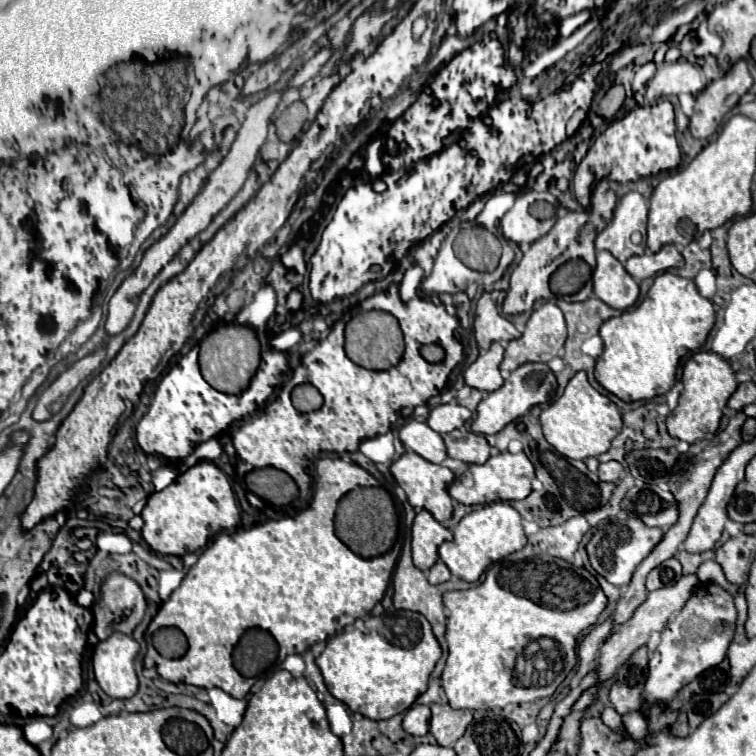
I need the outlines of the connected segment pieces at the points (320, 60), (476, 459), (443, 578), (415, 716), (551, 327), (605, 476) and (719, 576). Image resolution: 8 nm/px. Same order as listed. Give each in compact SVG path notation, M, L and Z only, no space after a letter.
M322 49L320 53L316 53L308 63L304 63L304 67L292 77L292 81L290 81L290 85L292 87L300 87L304 81L308 81L312 75L316 75L318 71L320 71L320 67L328 61L328 57L332 55L332 51L330 49Z
M456 429L452 433L444 433L442 439L446 443L448 457L452 459L460 459L464 463L484 463L490 457L490 445L484 435Z
M436 561L436 565L426 573L428 575L428 583L432 583L432 585L438 585L438 583L446 583L446 581L450 581L450 571L448 571L448 567L442 563L442 561Z
M412 705L402 721L402 727L410 735L426 735L430 721L430 707L426 705Z
M552 299L540 301L535 305L534 311L526 323L524 333L518 339L512 339L508 343L504 361L500 363L500 371L510 373L524 363L538 363L538 361L548 363L550 359L554 359L560 353L560 349L564 347L564 341L566 341L566 323L564 323L564 315L562 315L560 307Z
M616 461L600 463L600 467L598 467L598 477L600 477L600 481L610 481L610 483L614 483L614 481L618 481L620 473L622 473L622 465L616 463Z
M708 560L699 567L699 580L701 583L716 583L725 590L738 591L741 586L730 583L715 560Z

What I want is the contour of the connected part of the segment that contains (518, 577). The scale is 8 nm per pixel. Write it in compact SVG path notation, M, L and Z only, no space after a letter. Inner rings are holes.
M538 555L528 561L502 559L486 571L486 579L466 591L444 593L448 609L446 643L448 659L442 673L442 687L452 709L496 709L508 703L536 701L550 697L576 665L576 643L582 631L598 621L608 599L594 575L578 575L570 563L558 557ZM536 639L552 639L552 645L530 645Z

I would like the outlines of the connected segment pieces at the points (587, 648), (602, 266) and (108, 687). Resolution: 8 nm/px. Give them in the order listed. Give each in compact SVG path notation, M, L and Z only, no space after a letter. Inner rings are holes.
M608 617L604 623L596 625L588 635L584 635L584 639L582 639L579 646L579 665L576 671L576 675L579 679L582 679L584 675L592 669L592 661L596 659L598 647L600 647L602 641L610 635L612 625L614 625L614 619Z
M604 251L596 253L596 261L598 265L592 273L596 297L602 299L612 309L624 311L632 307L640 291L638 291L636 281L622 267L622 263Z
M112 633L96 645L92 657L94 675L102 691L112 699L130 699L138 691L134 673L138 649L138 643L124 633Z

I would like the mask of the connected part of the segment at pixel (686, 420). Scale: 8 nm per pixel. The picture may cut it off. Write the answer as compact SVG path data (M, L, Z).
M696 351L682 369L682 395L678 407L668 415L666 425L672 437L678 437L686 443L696 443L706 437L706 433L716 433L722 417L722 409L726 407L730 395L738 387L736 373L728 359L712 353L712 351Z

